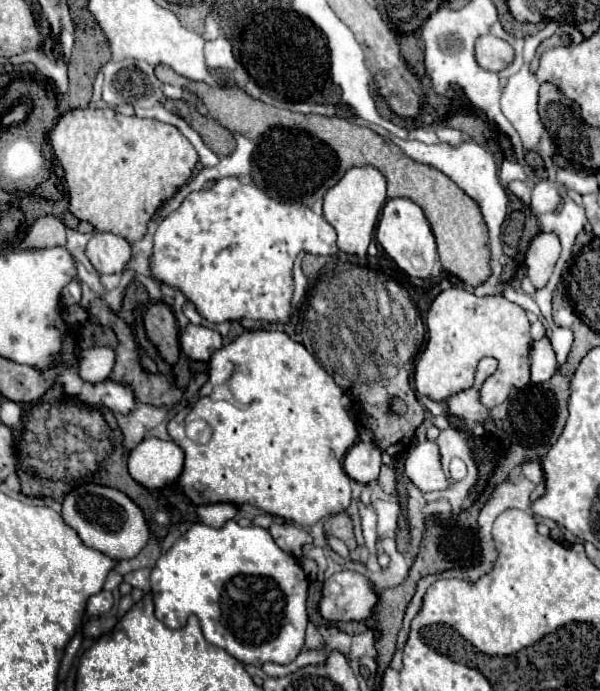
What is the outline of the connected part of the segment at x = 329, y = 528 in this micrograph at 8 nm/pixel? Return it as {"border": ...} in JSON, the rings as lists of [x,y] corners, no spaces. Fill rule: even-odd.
{"border":[[[333,515],[333,519],[327,519],[325,521],[325,535],[343,539],[343,543],[349,547],[349,551],[355,551],[355,547],[357,547],[357,541],[353,535],[353,525],[347,515]]]}

